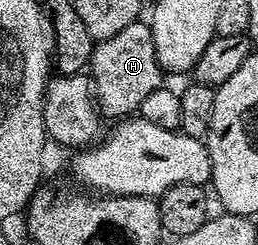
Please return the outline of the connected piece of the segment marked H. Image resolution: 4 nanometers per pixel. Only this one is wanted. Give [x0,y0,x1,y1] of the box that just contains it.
[89,21,165,120]

